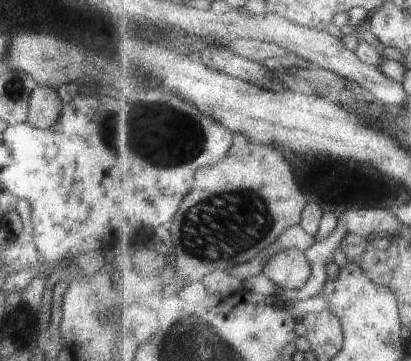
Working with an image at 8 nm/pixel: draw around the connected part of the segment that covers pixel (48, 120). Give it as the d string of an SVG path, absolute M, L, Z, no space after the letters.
M38 86L32 93L28 102L28 115L26 123L37 129L53 125L63 107L57 90L47 86Z

